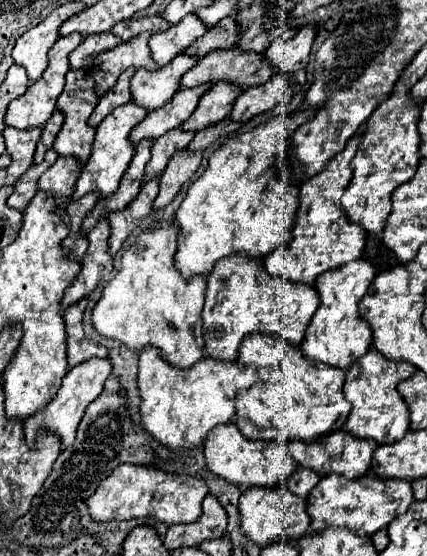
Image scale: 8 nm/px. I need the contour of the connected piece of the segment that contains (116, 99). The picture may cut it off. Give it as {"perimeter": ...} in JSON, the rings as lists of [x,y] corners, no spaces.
{"perimeter":[[[128,69],[120,75],[120,79],[116,81],[116,85],[112,89],[108,89],[104,93],[104,97],[98,101],[98,107],[94,109],[92,117],[88,123],[92,123],[92,127],[98,127],[116,107],[120,107],[122,103],[128,103],[132,99],[130,95],[130,79],[136,73],[136,69]]]}

